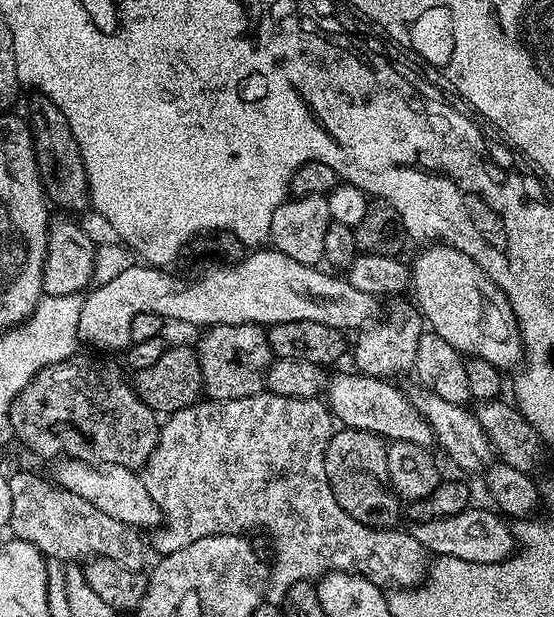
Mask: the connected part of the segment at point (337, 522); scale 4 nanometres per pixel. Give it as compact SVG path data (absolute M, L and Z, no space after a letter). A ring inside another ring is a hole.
M267 392L246 396L242 400L226 400L225 402L201 400L192 406L167 415L160 427L158 444L152 455L148 457L148 463L142 467L146 492L150 492L150 500L154 500L154 504L164 517L162 525L151 535L152 542L156 545L157 555L173 554L178 552L178 548L186 548L186 544L194 544L194 540L202 540L206 536L216 534L247 535L252 532L248 530L265 530L272 537L273 544L276 545L276 563L273 561L270 566L270 590L271 593L277 594L277 599L283 600L294 584L319 580L334 570L358 573L381 588L411 588L421 585L430 569L430 555L426 548L422 548L422 544L418 544L418 540L414 540L414 536L407 529L367 526L354 520L354 516L342 512L342 504L338 504L338 500L334 500L334 492L330 492L330 480L326 480L326 464L324 463L328 441L332 439L333 433L332 412L320 398L291 398Z

